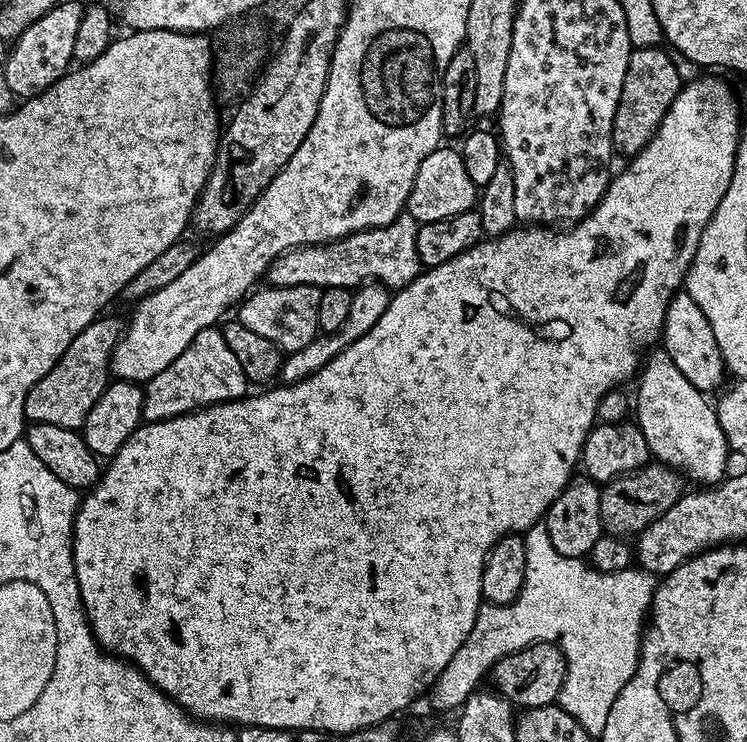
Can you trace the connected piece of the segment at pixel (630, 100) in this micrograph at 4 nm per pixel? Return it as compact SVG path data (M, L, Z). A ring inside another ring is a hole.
M663 47L633 48L626 66L626 82L622 82L622 98L614 118L612 147L624 158L637 156L654 138L662 118L670 110L674 98L680 92L682 79L676 64L664 53Z

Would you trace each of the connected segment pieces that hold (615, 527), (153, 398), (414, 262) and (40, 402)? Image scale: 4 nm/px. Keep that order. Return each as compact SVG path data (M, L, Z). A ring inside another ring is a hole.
M650 462L636 472L620 476L601 487L599 513L604 531L610 536L632 538L656 517L660 517L680 499L684 492L683 477L673 468L659 462Z
M213 326L194 334L194 342L166 366L166 370L154 374L143 385L144 420L169 420L187 412L197 412L211 404L221 404L227 400L241 400L249 395L250 382L242 374L238 357L226 346L226 338L219 327Z
M403 211L384 228L367 228L328 244L301 244L283 252L268 267L266 280L273 288L286 286L314 286L357 289L362 284L379 282L389 290L405 288L420 275L422 265L418 258L418 230L413 216Z
M101 314L93 320L70 346L58 358L54 367L26 394L24 403L25 421L37 424L38 422L50 422L50 426L66 426L77 430L83 429L86 422L86 414L98 402L98 398L104 393L104 389L110 383L110 369L112 367L112 351L116 343L124 335L125 321L116 316Z

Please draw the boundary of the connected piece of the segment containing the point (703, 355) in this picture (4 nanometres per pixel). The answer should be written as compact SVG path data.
M686 290L677 292L667 307L661 332L661 345L678 370L699 392L710 394L712 390L717 391L725 383L726 369L721 351L718 350L714 330L711 329L706 314L699 309Z

